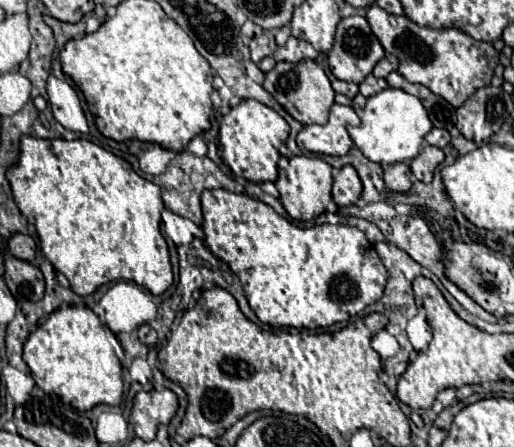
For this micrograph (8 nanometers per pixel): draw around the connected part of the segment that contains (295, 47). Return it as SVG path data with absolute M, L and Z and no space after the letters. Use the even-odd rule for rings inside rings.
M290 37L286 45L276 49L274 59L296 63L296 61L302 61L302 59L318 59L318 51L310 43L306 43L302 39L296 39L296 37Z

